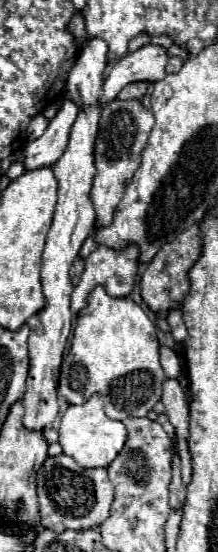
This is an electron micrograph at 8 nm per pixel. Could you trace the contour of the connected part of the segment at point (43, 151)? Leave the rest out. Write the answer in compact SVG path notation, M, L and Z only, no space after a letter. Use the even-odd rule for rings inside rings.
M65 98L57 116L51 120L51 124L47 126L43 136L25 144L25 148L23 148L25 170L53 166L61 158L61 154L67 148L69 130L77 118L77 112L79 112L77 104L71 102L69 98Z

